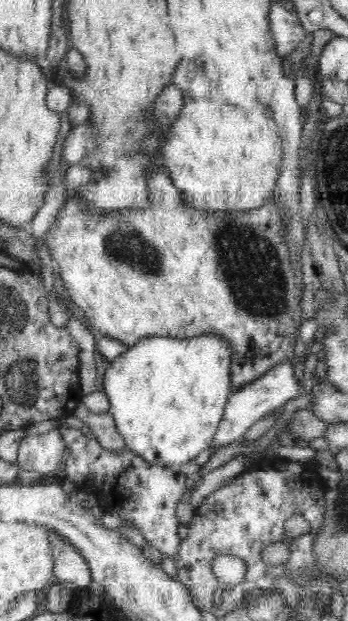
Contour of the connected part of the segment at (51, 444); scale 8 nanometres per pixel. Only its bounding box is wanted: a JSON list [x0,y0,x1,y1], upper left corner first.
[16,428,66,478]

